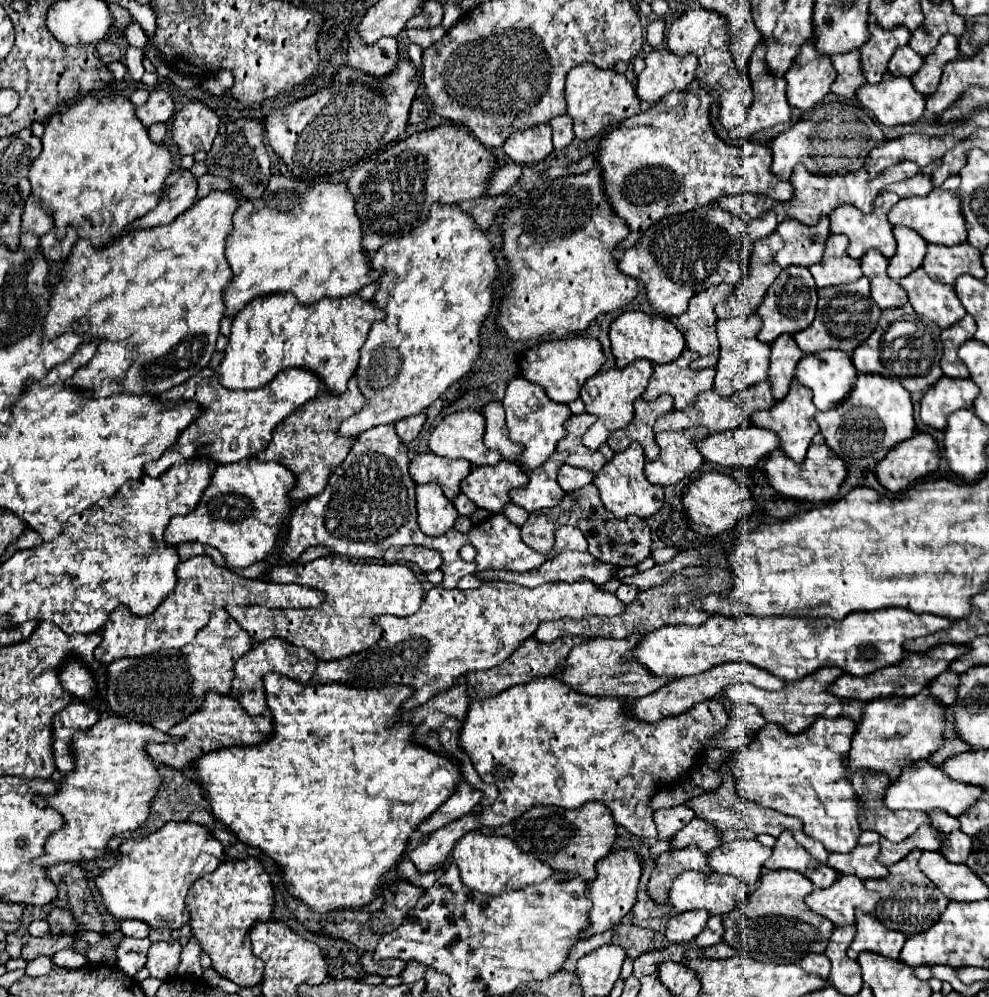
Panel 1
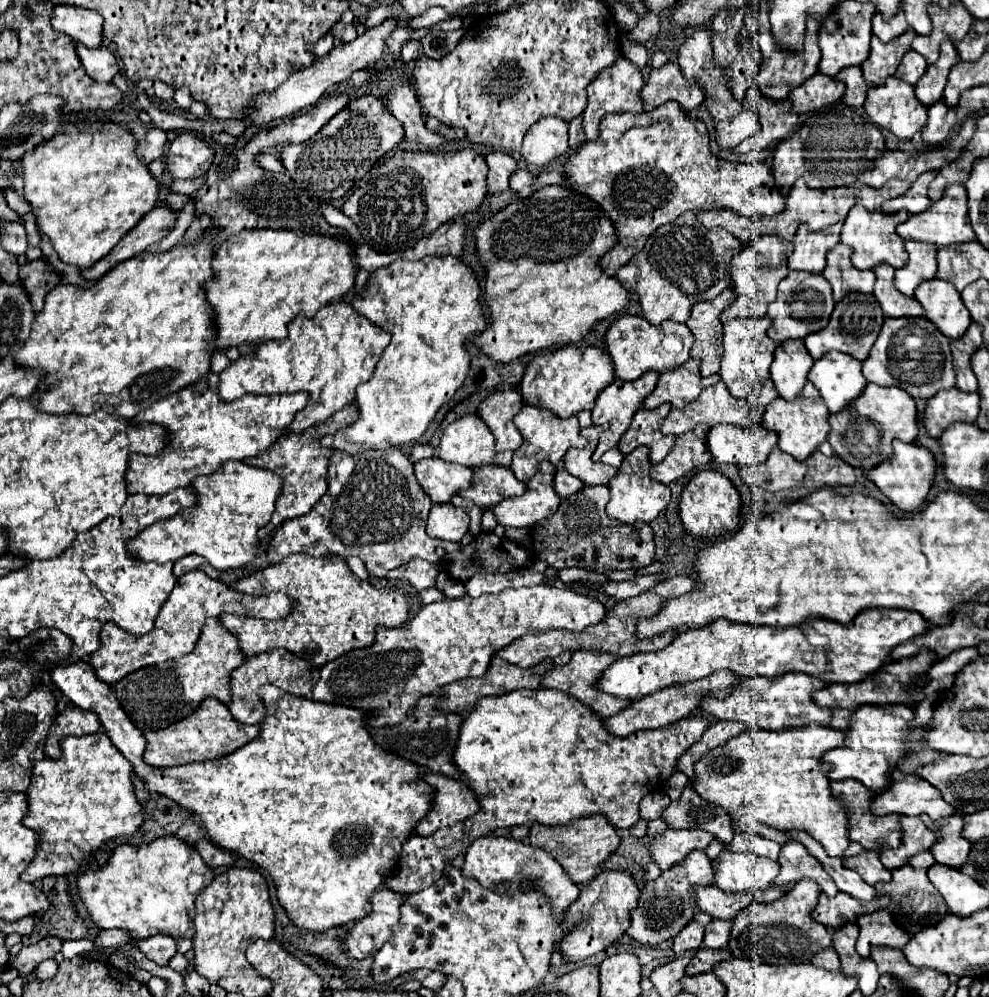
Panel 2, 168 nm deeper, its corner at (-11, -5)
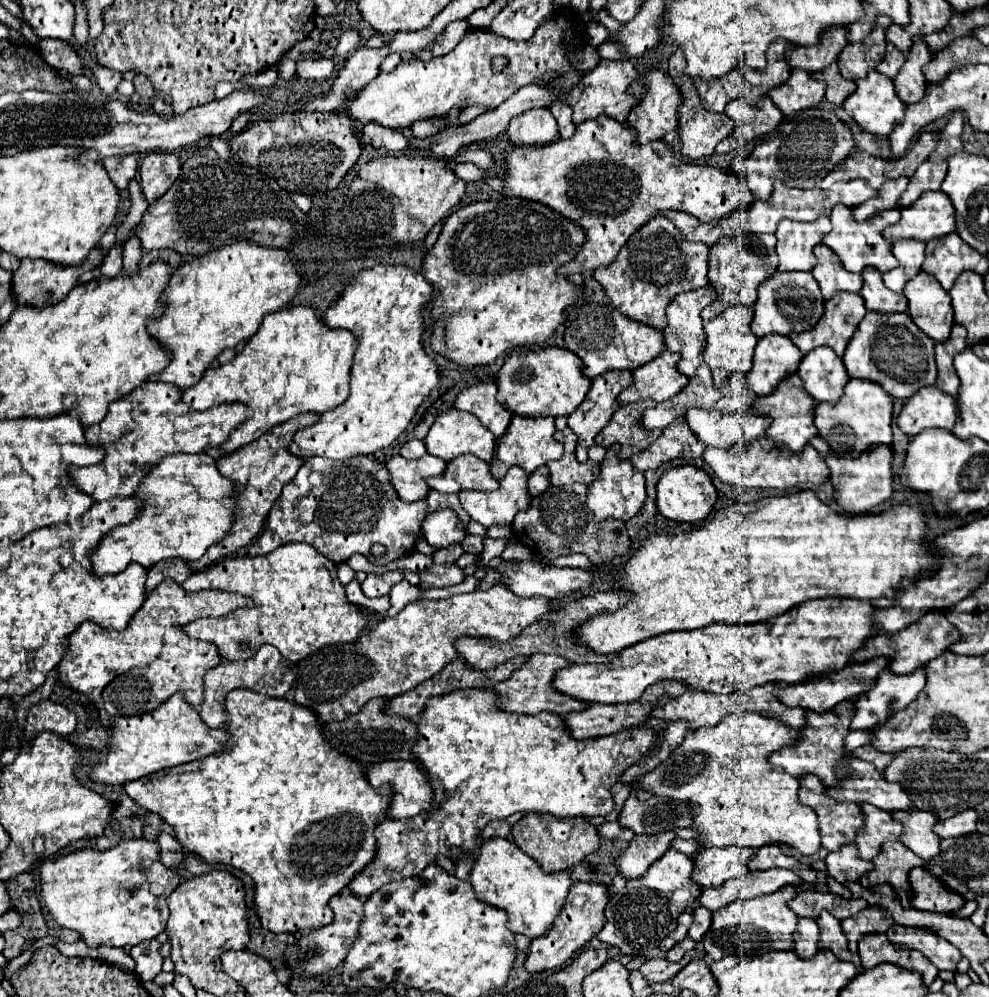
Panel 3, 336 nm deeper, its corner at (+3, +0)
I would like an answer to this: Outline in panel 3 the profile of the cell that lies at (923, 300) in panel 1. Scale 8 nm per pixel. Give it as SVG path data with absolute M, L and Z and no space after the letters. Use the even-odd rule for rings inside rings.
M921 271L905 285L903 295L909 301L909 315L915 325L933 341L945 341L953 327L953 309L949 293L937 285L937 279Z

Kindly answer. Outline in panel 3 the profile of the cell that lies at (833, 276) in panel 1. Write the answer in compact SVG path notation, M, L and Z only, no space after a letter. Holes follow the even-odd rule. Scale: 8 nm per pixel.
M823 243L815 245L813 249L817 257L817 267L811 271L813 277L817 279L823 299L833 297L837 291L859 291L863 285L863 279L859 273L847 271L839 257Z

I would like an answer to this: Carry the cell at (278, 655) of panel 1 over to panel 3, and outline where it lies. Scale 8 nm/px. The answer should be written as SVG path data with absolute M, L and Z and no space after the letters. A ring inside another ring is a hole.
M261 645L257 653L245 661L221 661L205 675L205 701L201 707L203 721L213 729L225 727L225 719L227 719L225 697L237 687L247 687L269 697L283 697L291 689L291 685L285 681L285 671L287 671L287 665L283 663L281 653L273 645Z

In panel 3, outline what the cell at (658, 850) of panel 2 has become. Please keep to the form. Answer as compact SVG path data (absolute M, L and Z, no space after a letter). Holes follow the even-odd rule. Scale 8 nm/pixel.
M665 831L659 835L635 835L629 847L617 857L619 873L627 879L641 877L651 863L655 863L675 839L675 831Z

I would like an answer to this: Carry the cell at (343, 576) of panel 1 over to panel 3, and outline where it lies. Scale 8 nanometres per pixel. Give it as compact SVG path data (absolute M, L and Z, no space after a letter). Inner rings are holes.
M287 543L259 557L223 559L201 573L193 573L193 577L183 583L183 589L219 589L257 601L253 609L237 609L223 617L203 617L185 625L189 637L215 643L219 655L227 661L251 657L257 645L269 643L277 647L285 659L297 663L325 645L357 641L369 623L363 609L347 599L345 587L337 579L337 565L305 543Z

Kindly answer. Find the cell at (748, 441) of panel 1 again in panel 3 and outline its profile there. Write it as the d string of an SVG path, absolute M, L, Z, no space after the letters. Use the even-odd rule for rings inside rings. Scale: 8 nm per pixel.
M705 409L687 411L689 429L705 447L729 449L737 443L751 443L765 435L767 417L753 413L717 413Z

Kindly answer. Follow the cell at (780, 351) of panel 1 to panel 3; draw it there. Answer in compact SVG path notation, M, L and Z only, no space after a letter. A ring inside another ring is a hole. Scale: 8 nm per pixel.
M761 337L755 347L753 369L747 375L751 389L759 397L769 395L785 377L789 377L789 373L797 371L801 355L803 353L793 345L789 337Z

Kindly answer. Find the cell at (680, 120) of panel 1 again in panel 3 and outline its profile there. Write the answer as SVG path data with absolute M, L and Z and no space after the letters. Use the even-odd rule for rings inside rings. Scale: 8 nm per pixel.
M601 115L595 119L587 119L585 123L577 125L575 135L569 139L555 139L553 143L545 147L529 147L529 149L511 149L507 151L507 165L505 165L505 195L525 197L533 201L541 201L549 205L551 209L561 211L561 215L569 217L571 221L577 221L585 233L587 239L577 253L577 257L563 265L559 269L561 275L569 277L575 273L595 271L601 265L609 265L615 261L619 249L627 243L627 239L645 225L651 217L655 217L659 211L677 209L695 215L703 223L721 219L731 215L733 209L749 207L755 197L747 189L745 181L735 175L727 173L717 167L705 167L705 165L693 165L693 163L679 163L679 157L673 153L673 147L667 145L663 139L651 141L645 147L635 143L637 131L631 127L621 125L609 115Z

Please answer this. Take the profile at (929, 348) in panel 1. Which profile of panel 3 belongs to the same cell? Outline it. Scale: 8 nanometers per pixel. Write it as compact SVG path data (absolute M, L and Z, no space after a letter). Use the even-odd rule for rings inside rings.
M869 311L849 349L843 355L843 363L847 367L849 377L877 381L885 387L891 397L907 399L917 393L921 387L935 385L937 381L937 367L933 355L935 341L929 339L907 313L873 313Z

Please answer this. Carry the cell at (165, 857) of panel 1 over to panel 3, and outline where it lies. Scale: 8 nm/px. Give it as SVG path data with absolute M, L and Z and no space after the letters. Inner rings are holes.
M125 839L119 845L105 851L81 849L81 851L67 853L63 857L45 859L39 867L41 871L39 889L43 895L43 903L61 927L79 931L81 939L89 947L97 947L101 943L125 947L125 945L137 945L145 939L157 937L161 931L165 931L165 925L167 925L167 919L161 919L161 907L165 907L165 899L169 897L169 893L183 881L177 869L169 869L161 863L159 855L161 855L161 849L153 841Z

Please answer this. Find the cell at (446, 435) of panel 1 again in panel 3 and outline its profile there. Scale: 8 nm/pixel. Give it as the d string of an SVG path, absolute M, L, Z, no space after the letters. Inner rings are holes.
M453 407L453 409L449 409L447 413L443 413L435 419L435 423L431 425L431 429L425 437L425 445L427 445L427 451L431 455L437 455L445 461L453 461L455 457L459 457L463 453L471 453L471 455L477 455L483 461L491 461L493 455L495 455L497 439L471 413L459 411L459 409Z

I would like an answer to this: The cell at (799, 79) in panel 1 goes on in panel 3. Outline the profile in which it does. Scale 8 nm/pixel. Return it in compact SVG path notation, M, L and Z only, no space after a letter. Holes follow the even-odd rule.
M791 69L791 77L783 85L771 89L769 97L783 115L793 115L817 105L825 97L825 89L825 81L813 79L803 69Z

